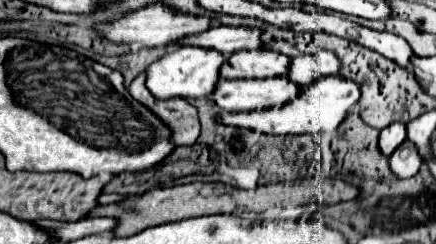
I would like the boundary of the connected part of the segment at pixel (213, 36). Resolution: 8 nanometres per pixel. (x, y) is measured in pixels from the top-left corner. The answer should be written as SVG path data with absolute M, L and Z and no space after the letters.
M217 26L217 28L209 28L207 32L201 32L197 36L183 38L179 44L215 48L215 50L219 50L223 54L233 54L233 52L239 52L239 50L263 48L265 42L261 40L261 34L263 34L261 28Z

